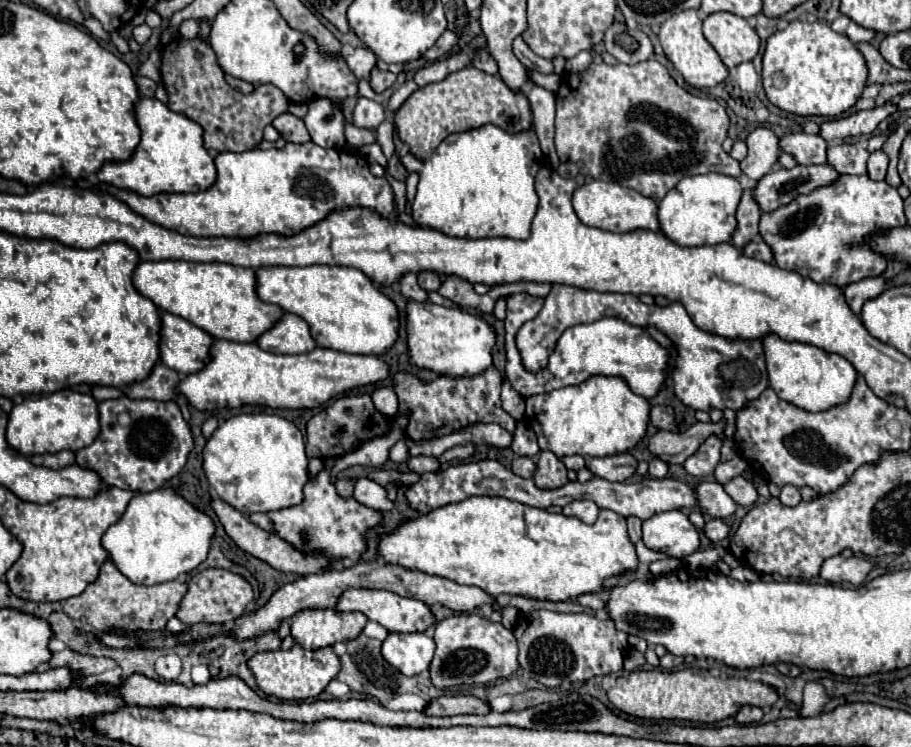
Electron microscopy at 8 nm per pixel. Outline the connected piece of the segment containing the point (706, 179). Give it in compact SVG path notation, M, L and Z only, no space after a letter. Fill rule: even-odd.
M721 173L693 175L685 177L671 189L657 205L659 231L681 247L697 247L697 245L717 245L731 241L735 231L735 209L741 201L743 189L735 177Z

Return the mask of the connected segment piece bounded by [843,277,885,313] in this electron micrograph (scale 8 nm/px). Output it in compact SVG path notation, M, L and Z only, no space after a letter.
M869 277L869 279L857 281L857 283L845 285L843 287L843 295L845 295L845 301L847 301L849 309L853 313L859 313L861 307L863 307L863 303L867 299L877 297L883 289L885 289L885 279L881 279L881 277Z

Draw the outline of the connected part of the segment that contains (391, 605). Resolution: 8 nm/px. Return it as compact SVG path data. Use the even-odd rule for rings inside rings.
M347 589L339 595L337 611L361 611L369 617L369 621L377 621L387 631L393 633L423 633L427 627L433 625L433 613L425 603L419 599L407 599L391 591L383 589Z

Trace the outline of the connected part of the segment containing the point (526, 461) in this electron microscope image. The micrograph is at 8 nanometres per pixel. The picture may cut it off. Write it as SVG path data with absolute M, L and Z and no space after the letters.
M515 457L511 463L511 471L519 477L533 477L535 461L531 457Z

